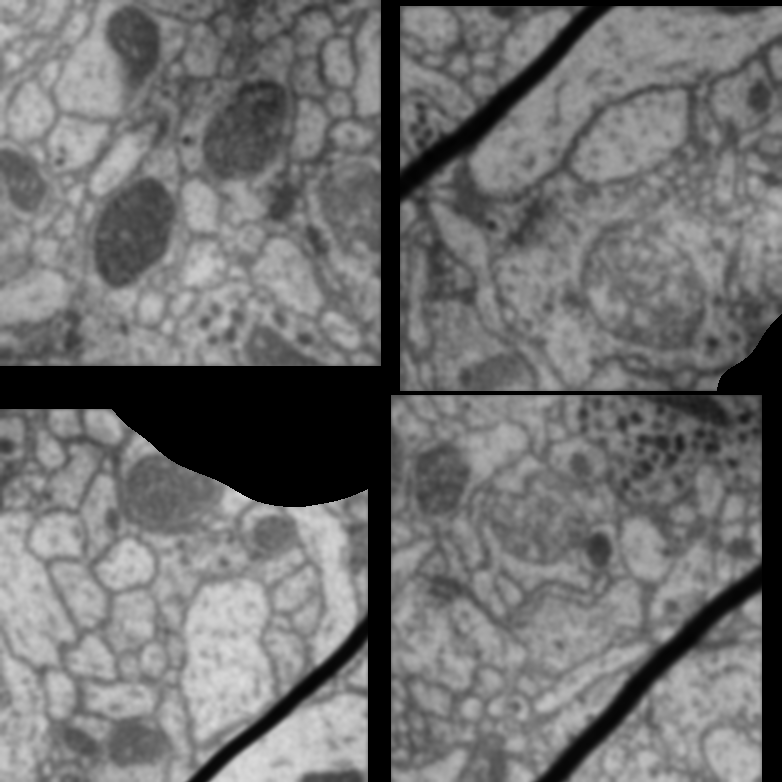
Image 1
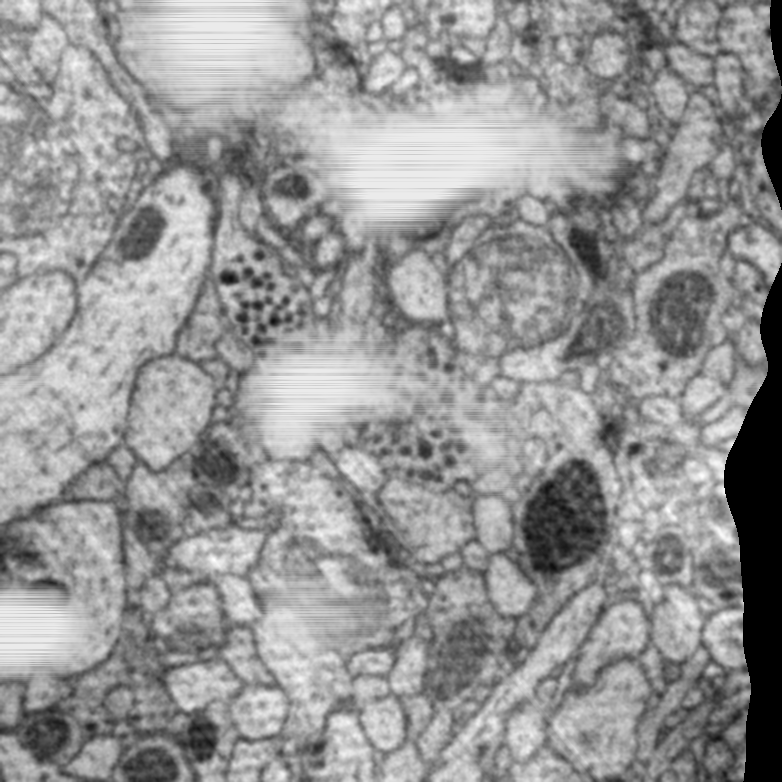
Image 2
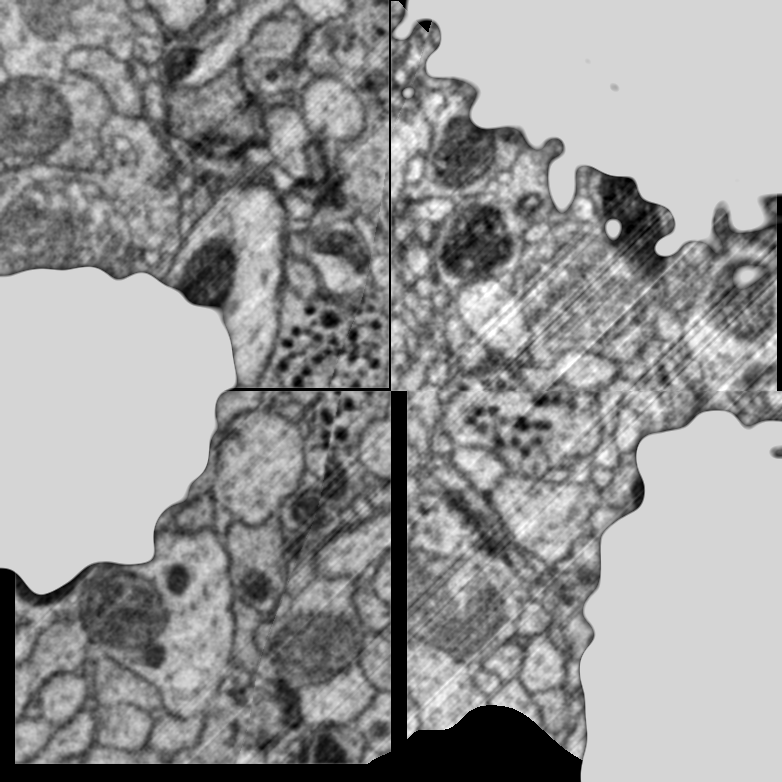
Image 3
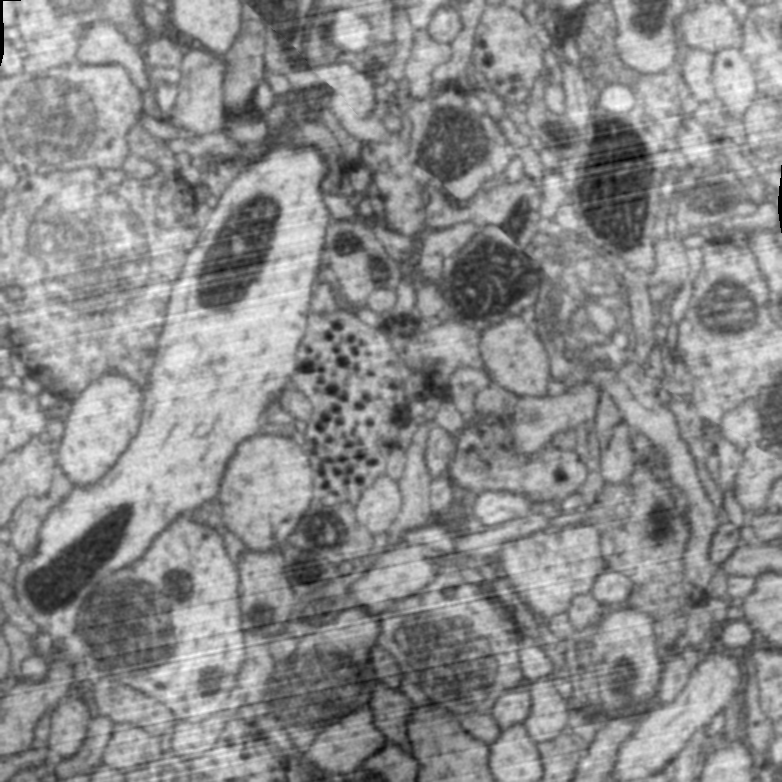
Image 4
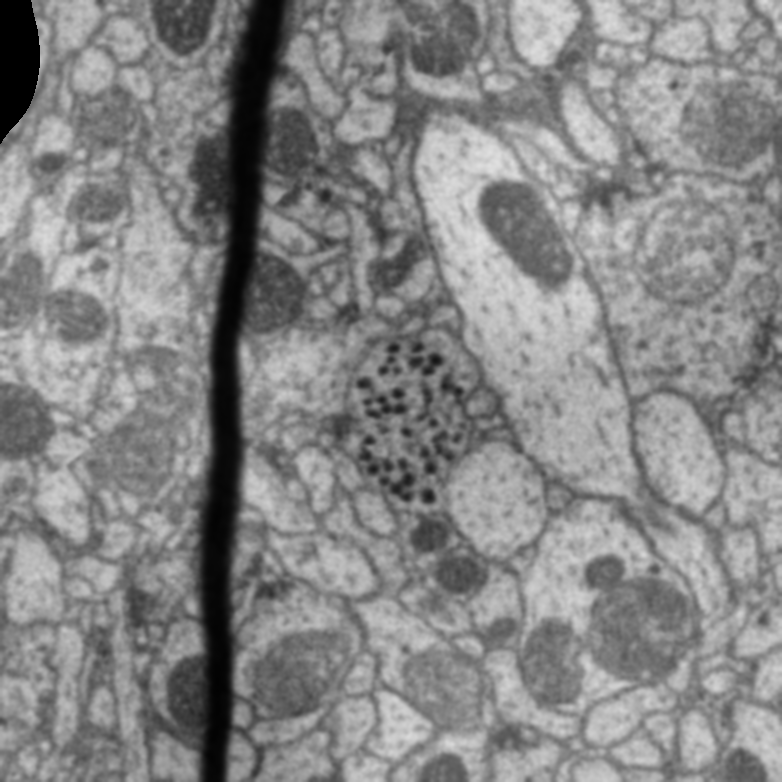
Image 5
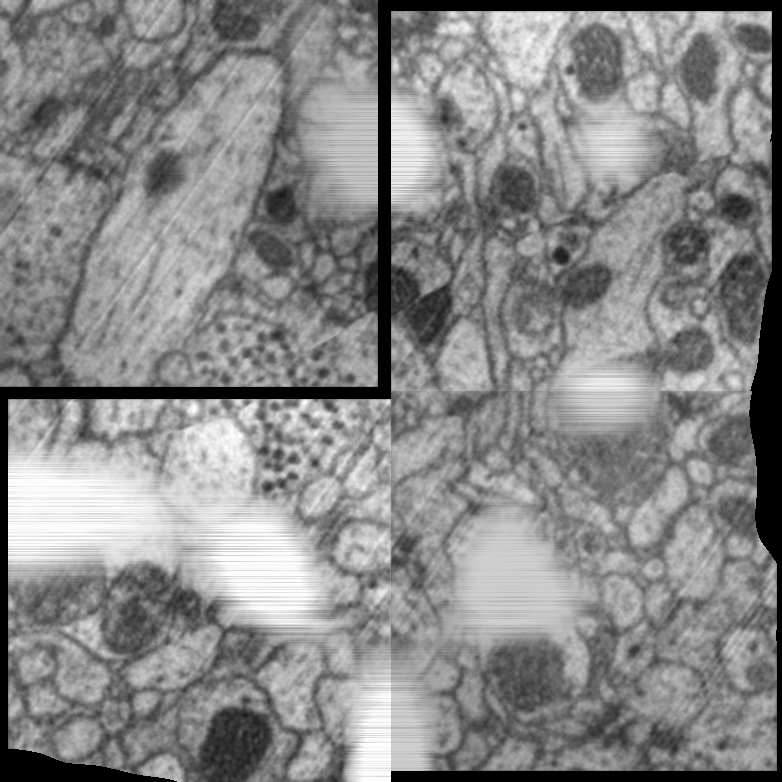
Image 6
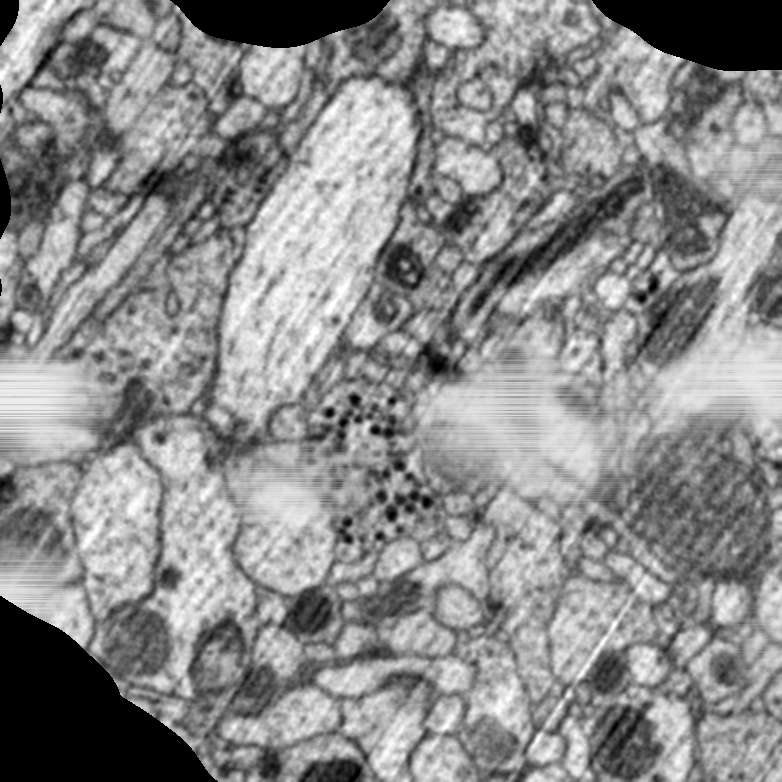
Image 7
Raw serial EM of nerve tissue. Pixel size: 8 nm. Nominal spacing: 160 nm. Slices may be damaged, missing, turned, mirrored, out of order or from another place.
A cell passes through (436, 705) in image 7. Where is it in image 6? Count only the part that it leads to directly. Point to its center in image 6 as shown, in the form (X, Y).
(337, 647)

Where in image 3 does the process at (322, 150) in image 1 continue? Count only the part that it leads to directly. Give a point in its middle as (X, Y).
(544, 668)

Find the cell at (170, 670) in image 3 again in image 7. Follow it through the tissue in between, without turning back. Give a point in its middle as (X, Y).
(193, 636)

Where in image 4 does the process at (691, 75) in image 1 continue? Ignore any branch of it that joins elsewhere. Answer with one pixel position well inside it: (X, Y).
(235, 320)

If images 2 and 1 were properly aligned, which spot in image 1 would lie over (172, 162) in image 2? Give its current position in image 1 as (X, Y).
(475, 257)

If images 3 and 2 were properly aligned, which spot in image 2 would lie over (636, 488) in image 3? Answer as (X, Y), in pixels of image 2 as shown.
(531, 507)

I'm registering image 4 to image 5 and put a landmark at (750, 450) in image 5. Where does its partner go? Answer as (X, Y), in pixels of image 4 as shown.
(29, 450)

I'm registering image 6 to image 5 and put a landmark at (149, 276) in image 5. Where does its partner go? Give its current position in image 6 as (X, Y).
(625, 299)

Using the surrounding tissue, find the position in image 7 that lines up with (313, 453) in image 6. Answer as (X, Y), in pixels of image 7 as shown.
(388, 508)

